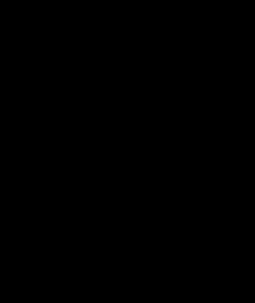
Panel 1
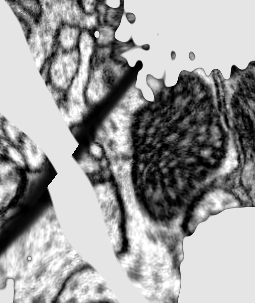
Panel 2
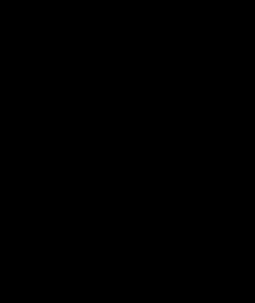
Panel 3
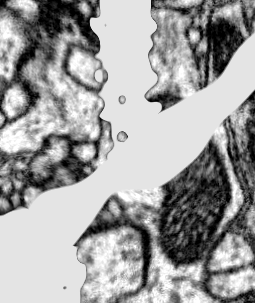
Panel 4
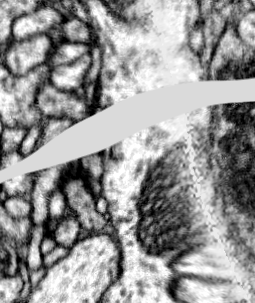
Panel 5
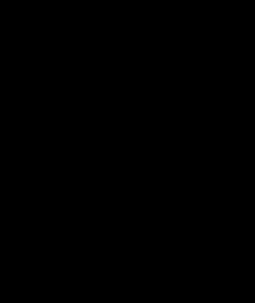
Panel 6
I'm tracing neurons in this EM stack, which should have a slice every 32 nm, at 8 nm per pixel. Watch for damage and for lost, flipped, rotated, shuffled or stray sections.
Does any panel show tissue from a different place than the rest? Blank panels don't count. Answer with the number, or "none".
none

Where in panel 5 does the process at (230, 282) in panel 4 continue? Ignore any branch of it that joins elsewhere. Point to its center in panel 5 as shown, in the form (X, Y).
(198, 293)

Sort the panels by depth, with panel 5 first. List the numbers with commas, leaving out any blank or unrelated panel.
5, 2, 4

